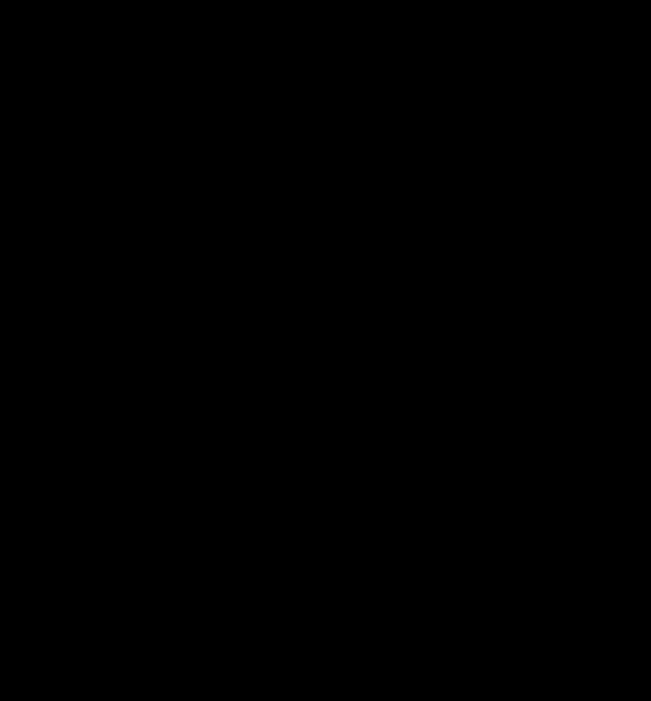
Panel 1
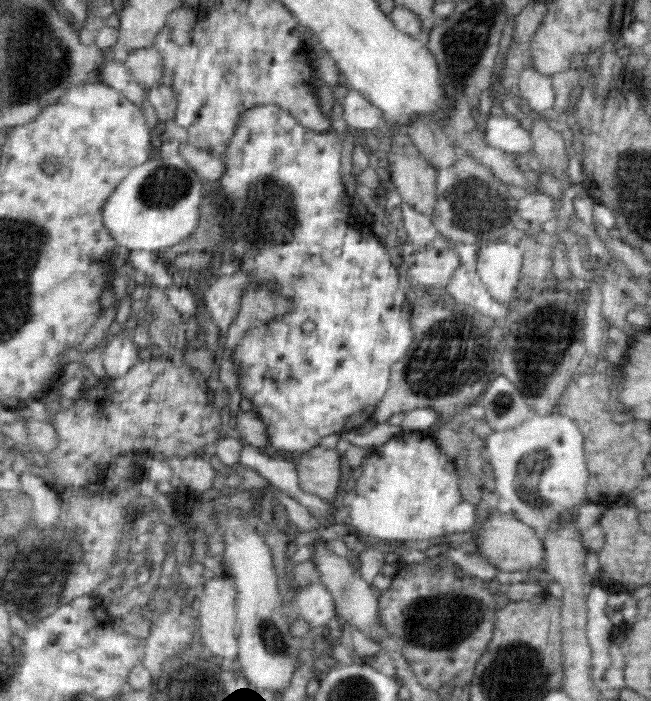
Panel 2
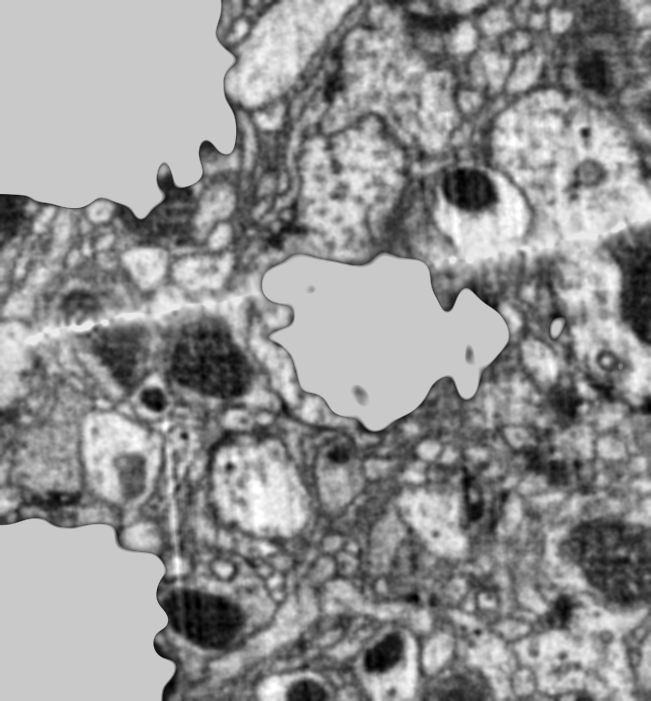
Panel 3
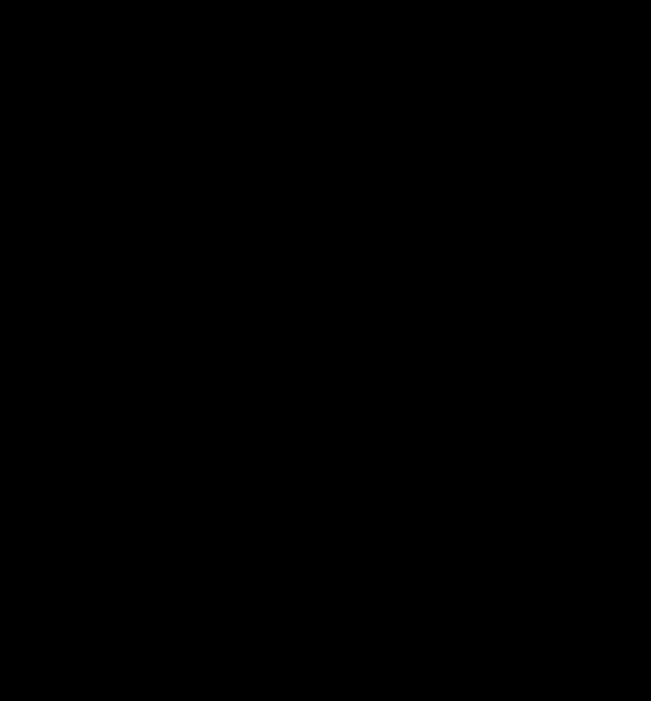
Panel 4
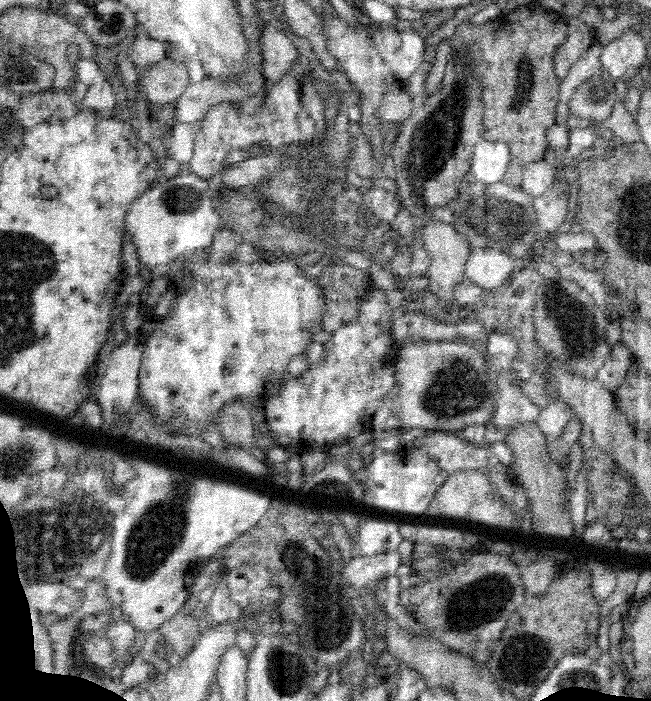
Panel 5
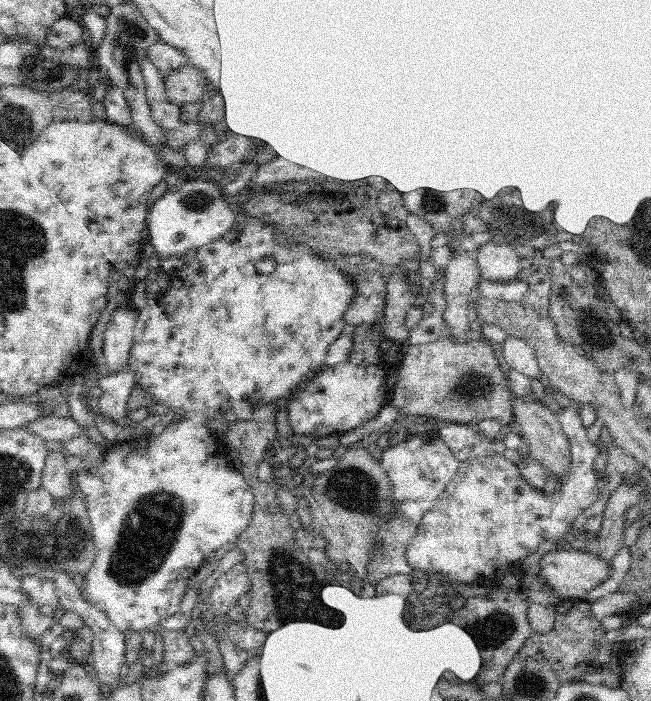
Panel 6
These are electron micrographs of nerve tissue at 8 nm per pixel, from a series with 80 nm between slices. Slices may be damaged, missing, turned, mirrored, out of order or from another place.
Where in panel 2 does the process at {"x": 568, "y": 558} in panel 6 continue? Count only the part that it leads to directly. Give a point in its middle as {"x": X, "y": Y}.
{"x": 508, "y": 545}

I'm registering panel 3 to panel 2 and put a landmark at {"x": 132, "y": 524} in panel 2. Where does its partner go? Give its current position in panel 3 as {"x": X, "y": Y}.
{"x": 528, "y": 522}

